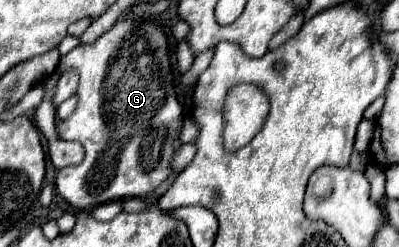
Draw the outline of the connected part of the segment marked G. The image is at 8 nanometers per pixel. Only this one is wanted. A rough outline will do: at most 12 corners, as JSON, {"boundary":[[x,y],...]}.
{"boundary":[[122,20],[60,58],[78,106],[58,170],[78,210],[144,198],[180,146],[176,60]]}

